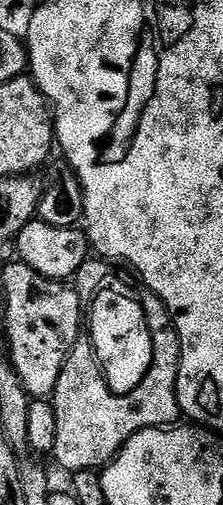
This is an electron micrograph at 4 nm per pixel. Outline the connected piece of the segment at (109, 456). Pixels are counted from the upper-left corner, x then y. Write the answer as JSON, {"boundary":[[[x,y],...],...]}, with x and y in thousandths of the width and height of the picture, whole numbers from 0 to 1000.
{"boundary":[[[673,576],[646,578],[632,588],[646,620],[659,626],[668,655],[682,663],[686,715],[668,727],[646,754],[587,780],[534,786],[493,774],[462,735],[426,709],[422,687],[404,665],[359,665],[354,677],[300,705],[291,727],[274,735],[274,750],[256,750],[256,766],[238,780],[238,800],[256,826],[256,877],[238,911],[283,929],[305,929],[305,939],[404,931],[457,931],[516,911],[529,897],[552,891],[552,881],[583,865],[655,850],[726,850],[767,846],[807,832],[812,812],[803,784],[794,782],[794,750],[812,735],[812,671],[785,653],[767,618],[740,608],[722,590]]]}

